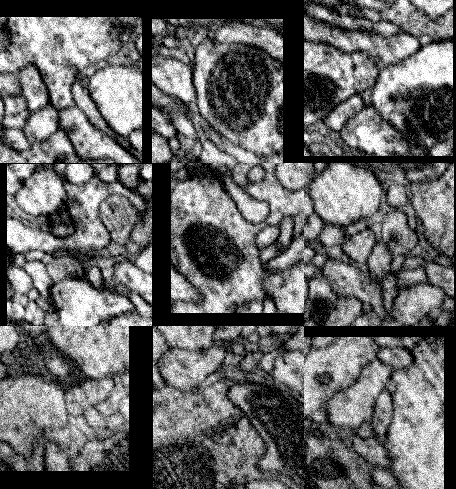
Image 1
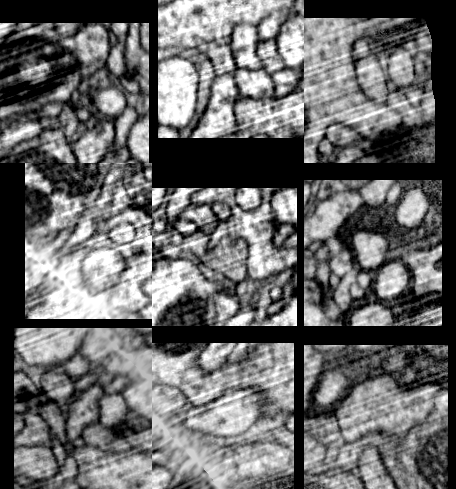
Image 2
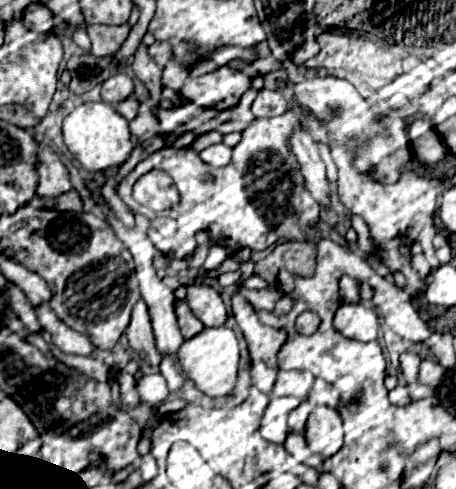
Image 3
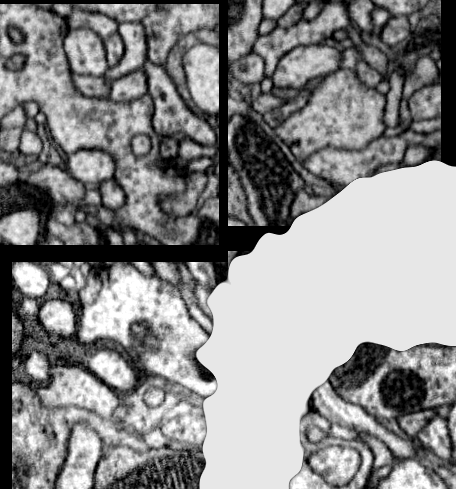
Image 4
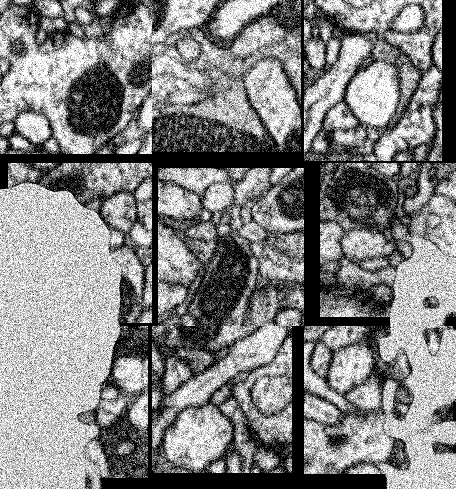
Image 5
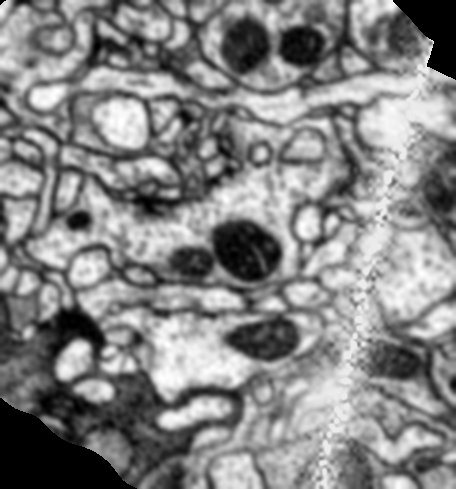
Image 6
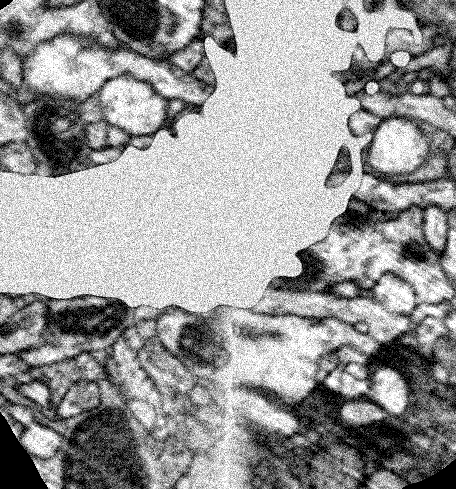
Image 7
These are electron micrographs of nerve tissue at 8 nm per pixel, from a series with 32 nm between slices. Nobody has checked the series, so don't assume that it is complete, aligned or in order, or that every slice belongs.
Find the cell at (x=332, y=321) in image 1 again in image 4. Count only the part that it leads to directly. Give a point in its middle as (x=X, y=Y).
(x=372, y=79)

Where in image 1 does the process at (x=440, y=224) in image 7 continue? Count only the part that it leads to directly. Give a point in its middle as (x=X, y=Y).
(x=40, y=126)

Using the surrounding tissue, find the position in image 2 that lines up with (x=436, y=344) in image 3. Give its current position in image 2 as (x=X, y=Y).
(x=371, y=191)

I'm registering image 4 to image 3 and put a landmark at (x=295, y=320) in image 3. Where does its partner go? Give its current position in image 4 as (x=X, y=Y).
(x=152, y=144)

